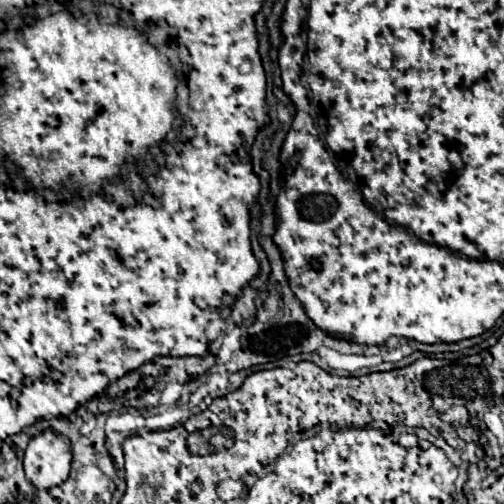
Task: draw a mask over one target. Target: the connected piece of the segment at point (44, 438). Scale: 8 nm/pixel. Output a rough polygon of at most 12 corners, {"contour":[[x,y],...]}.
{"contour":[[50,430],[28,442],[26,478],[52,488],[68,478],[72,450]]}

